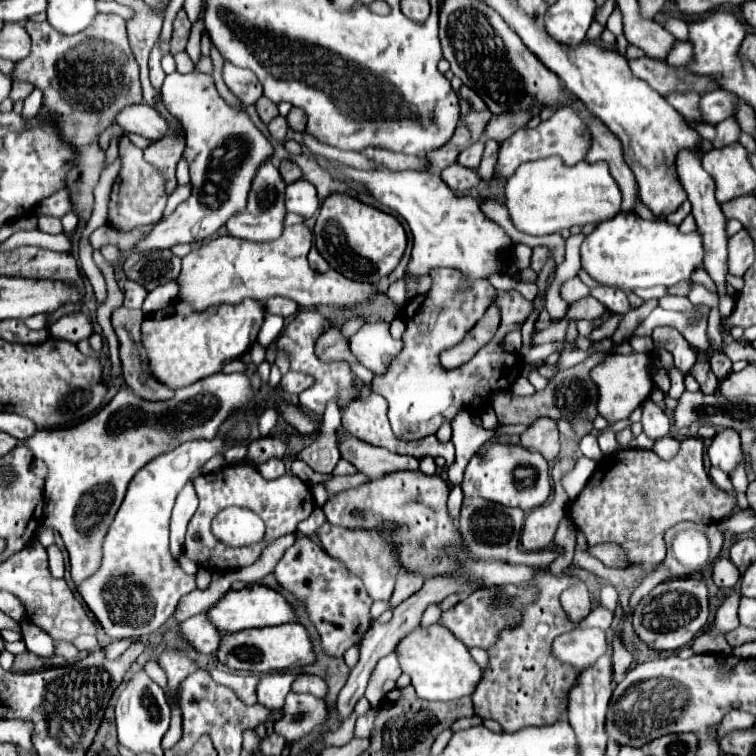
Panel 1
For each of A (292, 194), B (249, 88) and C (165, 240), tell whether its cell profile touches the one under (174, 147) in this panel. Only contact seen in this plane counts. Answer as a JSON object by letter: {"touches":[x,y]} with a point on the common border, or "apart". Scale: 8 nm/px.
{"A":"apart","B":"apart","C":{"touches":[184,145]}}

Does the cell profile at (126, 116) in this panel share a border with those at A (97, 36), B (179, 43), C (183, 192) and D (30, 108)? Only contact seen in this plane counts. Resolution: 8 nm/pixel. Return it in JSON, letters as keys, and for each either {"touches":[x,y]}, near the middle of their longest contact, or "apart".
{"A":{"touches":[127,106]},"B":"apart","C":"apart","D":"apart"}

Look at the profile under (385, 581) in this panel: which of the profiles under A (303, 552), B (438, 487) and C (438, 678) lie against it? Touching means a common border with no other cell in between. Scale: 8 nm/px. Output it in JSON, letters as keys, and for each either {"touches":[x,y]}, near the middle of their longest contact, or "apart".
{"A":{"touches":[345,566]},"B":{"touches":[373,527]},"C":"apart"}

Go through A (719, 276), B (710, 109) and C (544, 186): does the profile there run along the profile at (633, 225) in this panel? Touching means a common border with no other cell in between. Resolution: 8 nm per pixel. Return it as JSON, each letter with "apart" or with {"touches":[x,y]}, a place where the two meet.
{"A":{"touches":[702,245]},"B":"apart","C":{"touches":[608,219]}}

